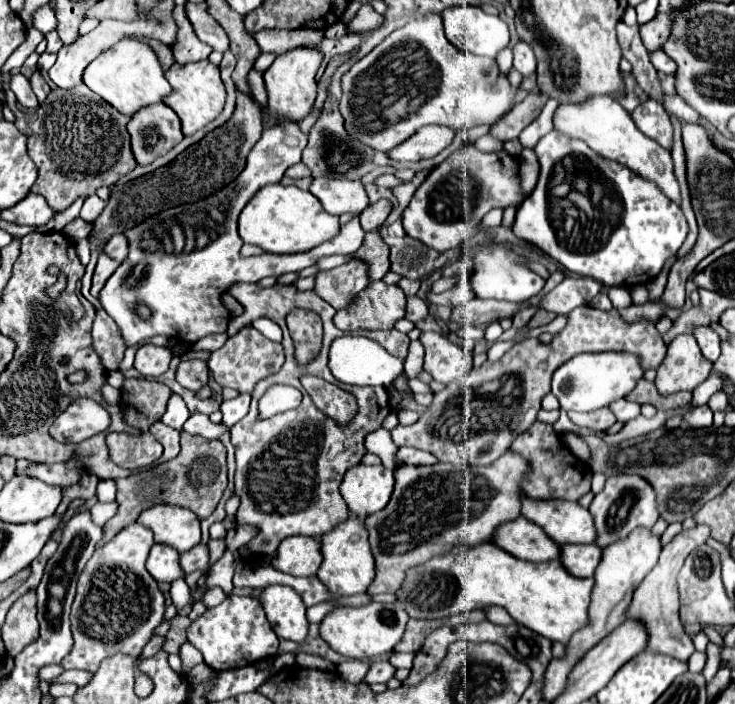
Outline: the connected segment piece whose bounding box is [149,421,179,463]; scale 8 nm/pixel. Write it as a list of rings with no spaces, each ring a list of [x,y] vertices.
[[[157,421],[157,423],[153,423],[153,425],[149,427],[149,433],[155,435],[155,439],[157,439],[157,441],[163,445],[163,449],[165,449],[158,463],[169,461],[169,459],[173,459],[173,457],[179,453],[179,431],[175,431],[175,429],[163,425],[161,421]]]

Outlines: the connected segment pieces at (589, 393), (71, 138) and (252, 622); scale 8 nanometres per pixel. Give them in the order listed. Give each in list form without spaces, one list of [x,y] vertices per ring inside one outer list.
[[[581,353],[553,373],[551,391],[563,411],[595,411],[631,393],[643,377],[639,357],[633,353]]]
[[[87,85],[69,91],[53,89],[47,101],[35,111],[19,111],[11,105],[17,127],[27,135],[27,153],[39,169],[31,193],[43,195],[55,211],[67,209],[79,195],[93,195],[99,187],[113,187],[123,175],[135,169],[135,157],[125,129],[129,117],[117,113]]]
[[[229,595],[221,605],[207,609],[199,619],[195,619],[187,629],[187,639],[203,653],[205,663],[215,671],[247,667],[263,657],[275,657],[279,647],[279,639],[273,633],[261,603],[237,595]]]

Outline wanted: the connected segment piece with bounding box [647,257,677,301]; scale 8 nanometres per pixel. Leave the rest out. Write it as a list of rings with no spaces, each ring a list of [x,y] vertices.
[[[669,257],[669,263],[665,263],[665,269],[661,269],[661,273],[647,283],[647,289],[649,289],[649,301],[655,301],[663,295],[665,291],[665,285],[667,285],[667,273],[669,273],[669,267],[675,263],[677,257]]]

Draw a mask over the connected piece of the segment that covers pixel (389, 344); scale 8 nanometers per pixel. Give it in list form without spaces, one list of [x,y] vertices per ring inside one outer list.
[[[395,329],[389,331],[363,331],[365,337],[379,341],[391,355],[405,359],[407,357],[407,347],[409,347],[409,337],[405,333],[399,333]]]

